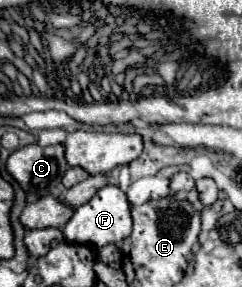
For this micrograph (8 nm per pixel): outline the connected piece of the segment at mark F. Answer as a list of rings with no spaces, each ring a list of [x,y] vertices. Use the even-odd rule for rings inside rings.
[[[104,185],[88,203],[78,207],[72,219],[64,227],[64,235],[68,243],[82,243],[104,247],[108,243],[120,243],[132,231],[132,217],[130,217],[130,201],[126,193],[118,185]]]

